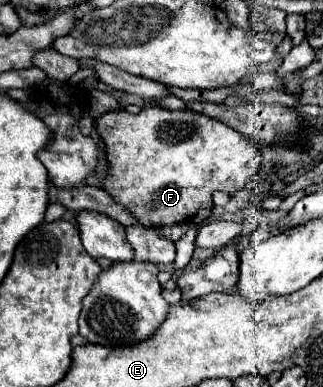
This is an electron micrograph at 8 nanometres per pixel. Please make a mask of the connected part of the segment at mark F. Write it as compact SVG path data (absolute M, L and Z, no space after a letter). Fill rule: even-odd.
M146 107L138 115L132 115L124 109L104 113L96 119L96 133L106 145L108 175L102 181L104 191L128 209L138 223L144 227L164 227L176 225L192 219L200 209L212 209L212 191L234 193L246 185L246 181L258 171L260 155L254 145L248 143L242 135L236 135L230 127L216 119L206 119L206 115L186 111L168 111Z

